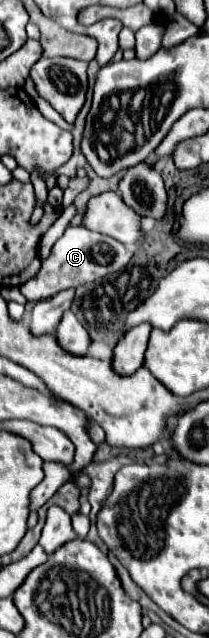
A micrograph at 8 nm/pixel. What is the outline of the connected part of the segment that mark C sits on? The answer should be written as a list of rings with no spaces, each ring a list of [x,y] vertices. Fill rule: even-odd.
[[[67,226],[65,234],[53,244],[51,254],[47,256],[47,260],[41,262],[37,278],[29,278],[21,286],[21,294],[27,300],[33,300],[33,302],[51,298],[61,290],[77,288],[81,284],[93,282],[97,278],[117,274],[119,270],[123,270],[129,264],[131,256],[133,256],[133,252],[127,246],[123,246],[121,242],[117,242],[115,238],[103,236],[99,232],[91,232],[83,226]]]

